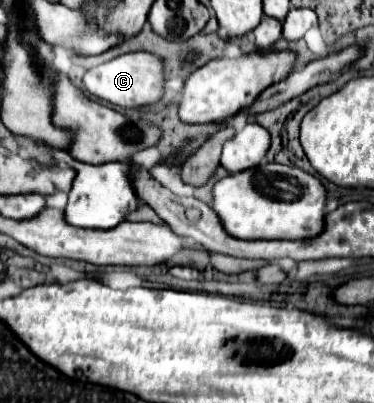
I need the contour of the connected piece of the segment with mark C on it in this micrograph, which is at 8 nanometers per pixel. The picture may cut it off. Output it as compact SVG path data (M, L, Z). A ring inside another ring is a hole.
M139 51L139 53L125 53L119 55L113 61L107 61L95 69L89 69L83 77L83 83L87 87L87 91L91 95L95 95L97 99L109 101L113 105L119 105L123 109L135 109L135 107L143 107L143 105L153 105L157 101L161 101L163 97L163 59L147 53L147 51Z

